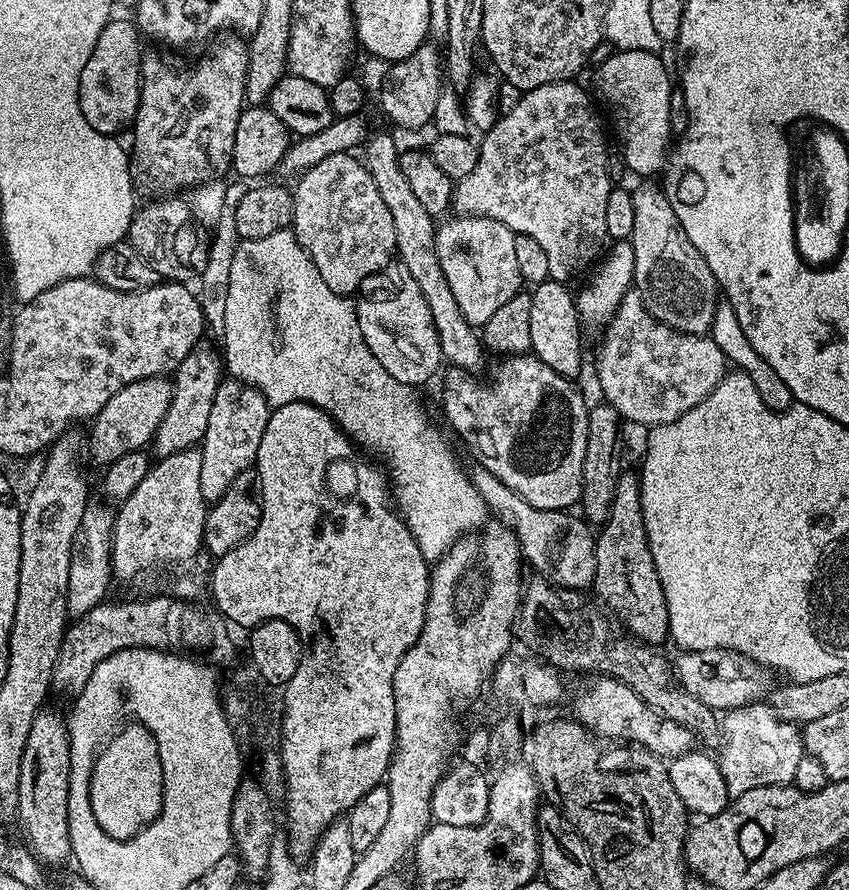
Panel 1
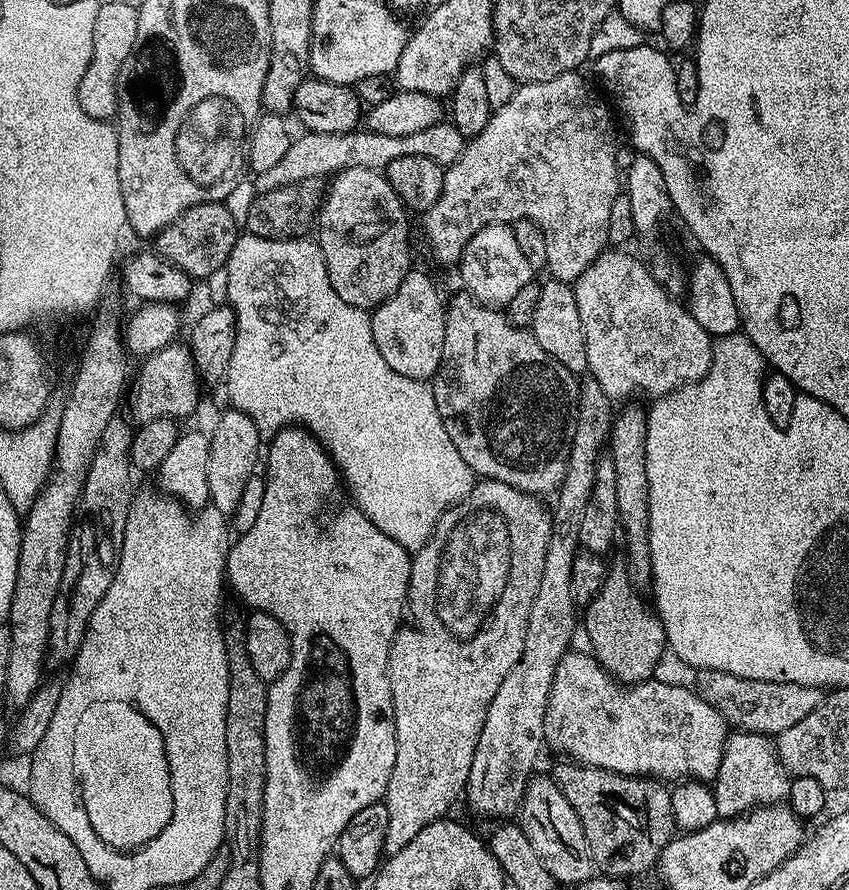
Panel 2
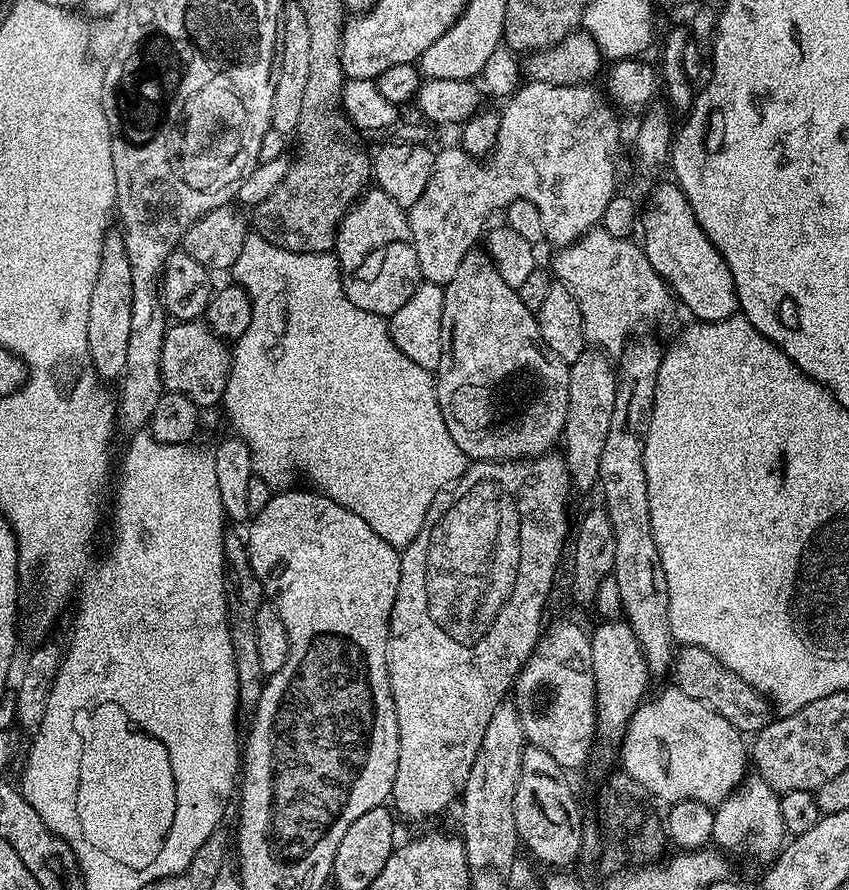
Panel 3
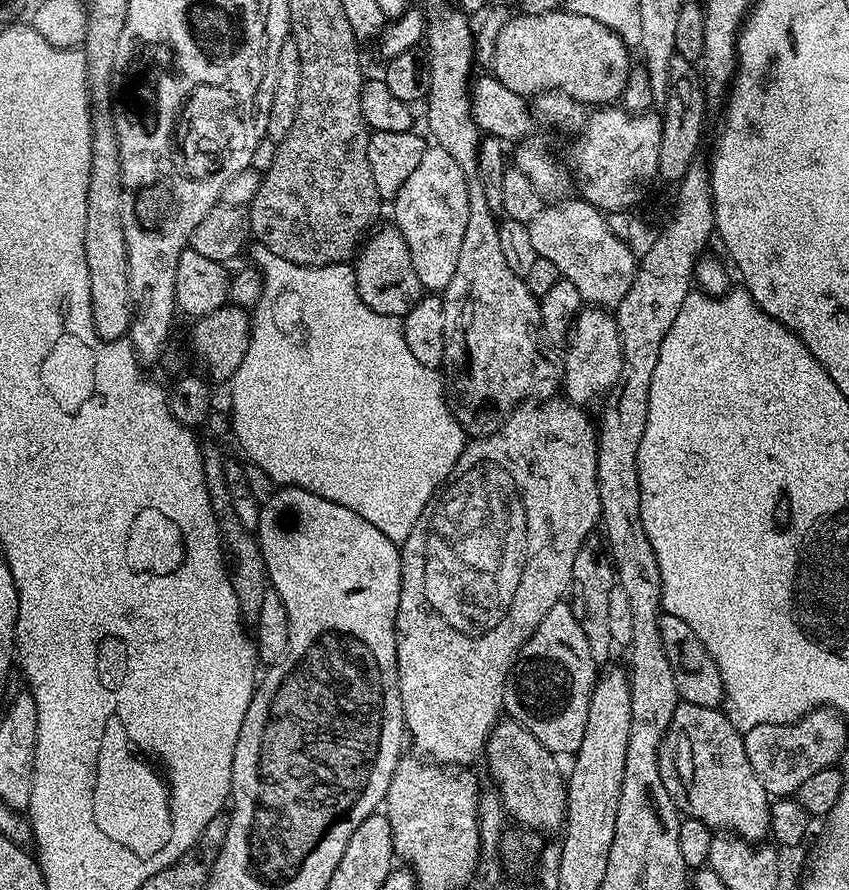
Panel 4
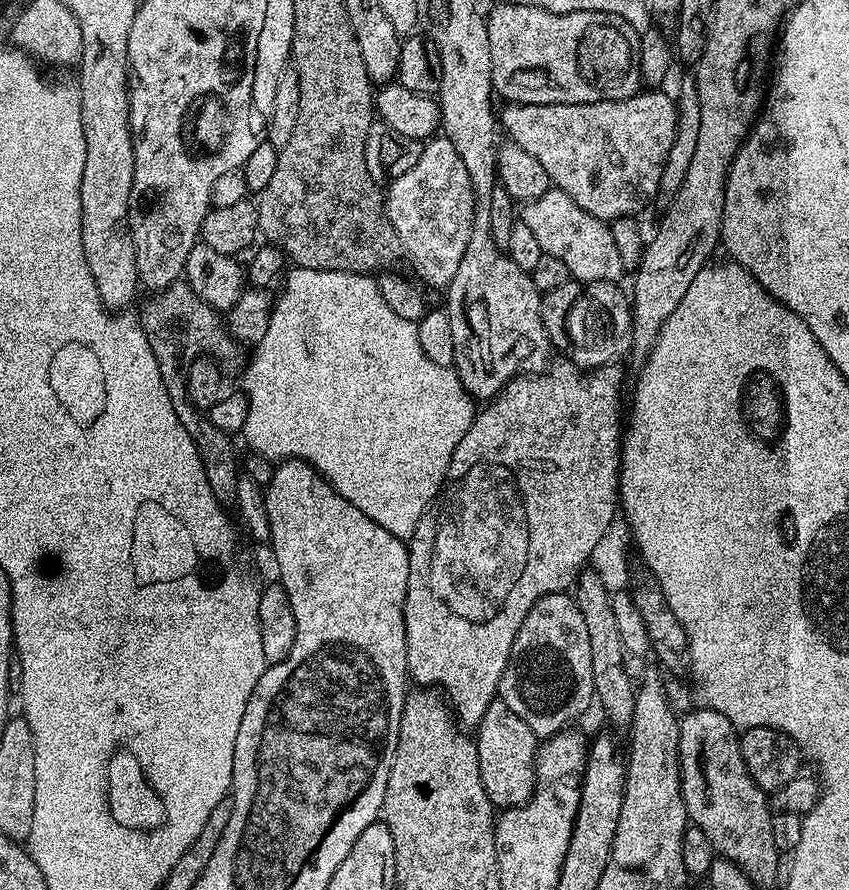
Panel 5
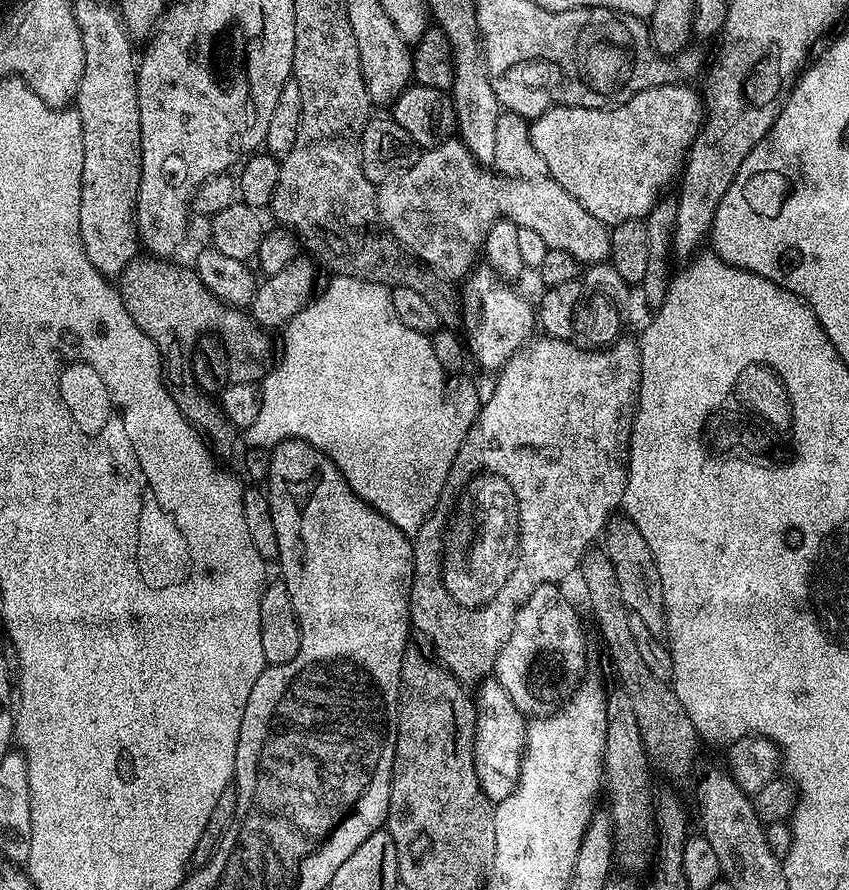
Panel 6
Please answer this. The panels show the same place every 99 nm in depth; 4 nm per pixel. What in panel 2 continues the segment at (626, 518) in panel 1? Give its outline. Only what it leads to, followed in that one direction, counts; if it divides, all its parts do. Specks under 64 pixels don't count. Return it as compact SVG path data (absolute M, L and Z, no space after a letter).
M609 567L604 577L604 581L602 582L602 590L598 590L598 594L596 595L596 597L594 597L594 599L589 602L589 604L583 609L582 612L582 632L585 632L585 634L588 635L588 640L590 643L592 643L592 648L590 647L591 655L595 656L598 663L602 665L605 672L607 672L609 676L612 676L615 680L620 681L620 683L627 684L629 686L635 686L635 684L636 686L640 686L643 685L644 681L653 679L655 672L652 671L654 671L655 668L659 666L660 659L663 658L664 652L666 656L666 649L668 648L668 639L666 638L666 634L664 633L664 623L660 621L655 607L653 607L653 605L649 603L649 601L647 604L647 602L644 601L642 597L640 597L639 591L641 592L641 589L634 583L627 567Z

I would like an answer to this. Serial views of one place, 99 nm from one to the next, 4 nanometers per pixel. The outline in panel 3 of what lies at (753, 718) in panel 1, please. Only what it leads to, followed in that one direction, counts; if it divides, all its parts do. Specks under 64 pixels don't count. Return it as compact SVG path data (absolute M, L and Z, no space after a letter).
M745 775L744 781L714 808L712 844L725 854L749 856L761 866L772 863L786 843L780 798L760 776Z

